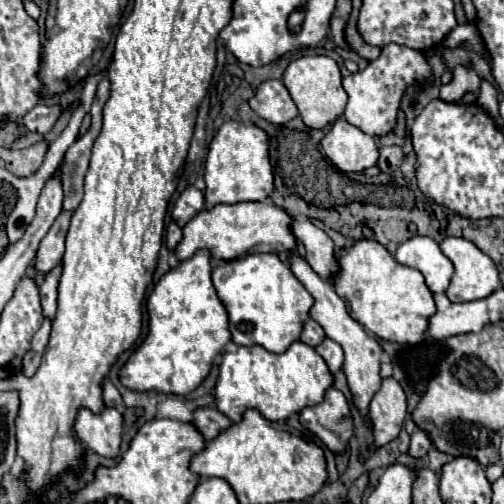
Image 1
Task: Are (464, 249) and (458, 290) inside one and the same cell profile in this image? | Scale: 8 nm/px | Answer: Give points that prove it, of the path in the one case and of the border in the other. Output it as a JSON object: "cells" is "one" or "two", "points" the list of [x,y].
{"cells":"one","points":[[464,270]]}

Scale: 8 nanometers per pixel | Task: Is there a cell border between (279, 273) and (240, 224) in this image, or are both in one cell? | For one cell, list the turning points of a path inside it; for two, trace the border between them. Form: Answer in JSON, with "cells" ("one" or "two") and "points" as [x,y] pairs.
{"cells":"two","points":[[214,264],[220,263],[221,261],[235,260],[236,258],[241,258],[242,256],[247,256],[248,254],[255,253],[274,253],[278,255]]}

